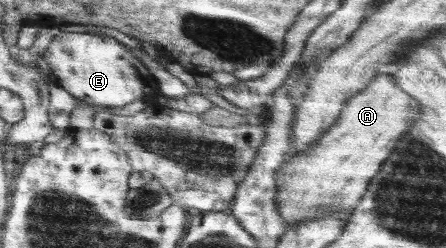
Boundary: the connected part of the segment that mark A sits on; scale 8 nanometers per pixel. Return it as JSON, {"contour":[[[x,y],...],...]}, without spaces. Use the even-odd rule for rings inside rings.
{"contour":[[[383,73],[375,76],[364,90],[345,104],[339,121],[327,132],[323,132],[323,136],[319,136],[319,140],[308,149],[307,153],[293,155],[277,170],[275,203],[279,207],[279,215],[289,224],[295,224],[301,220],[324,220],[343,206],[355,207],[365,194],[369,181],[381,170],[381,165],[391,157],[397,140],[411,129],[415,120],[419,120],[419,116],[421,116],[421,108],[411,96],[407,95],[407,92],[395,84],[393,76]]]}

